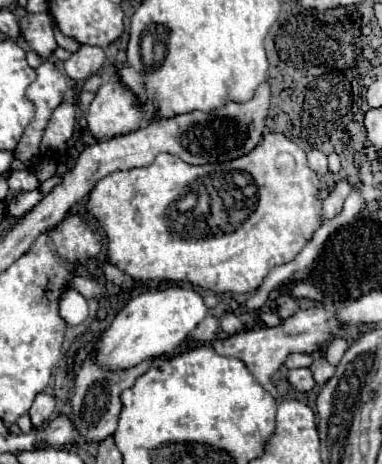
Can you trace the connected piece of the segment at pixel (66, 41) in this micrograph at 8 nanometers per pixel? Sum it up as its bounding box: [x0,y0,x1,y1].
[52,21,80,53]

